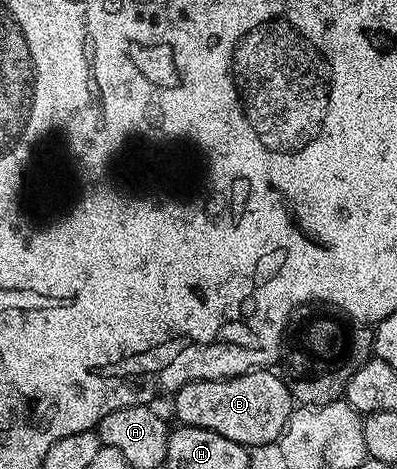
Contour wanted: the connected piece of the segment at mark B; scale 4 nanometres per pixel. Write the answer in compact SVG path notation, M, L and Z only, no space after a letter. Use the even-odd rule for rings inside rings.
M256 368L247 374L238 374L232 378L203 378L199 382L187 382L180 390L174 391L175 414L184 426L193 428L209 428L209 432L218 432L237 444L248 448L267 446L278 443L285 424L289 420L293 409L293 399L286 381L271 374L270 369Z

